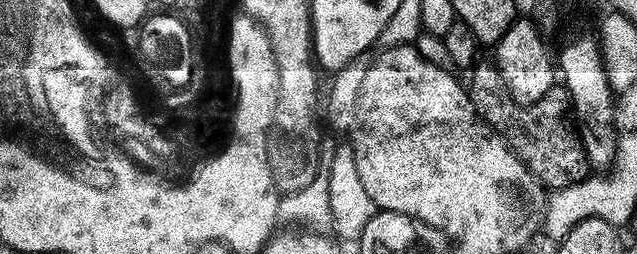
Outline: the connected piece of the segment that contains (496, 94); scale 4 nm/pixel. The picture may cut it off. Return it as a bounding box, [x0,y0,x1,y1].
[469,63,588,189]

